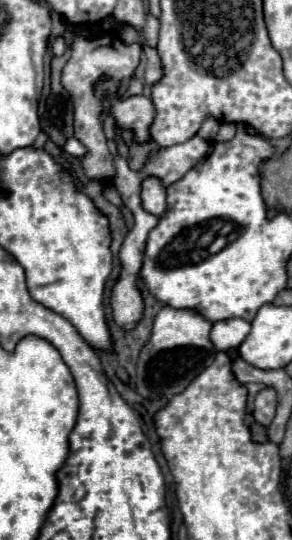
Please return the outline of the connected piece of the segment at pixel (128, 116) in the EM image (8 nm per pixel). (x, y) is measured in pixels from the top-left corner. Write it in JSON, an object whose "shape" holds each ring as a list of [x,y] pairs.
{"shape":[[[102,79],[96,93],[104,97],[104,107],[116,117],[118,127],[132,129],[136,141],[150,139],[150,123],[154,119],[154,105],[148,97],[136,95],[128,99],[118,99],[118,85],[110,79]]]}

